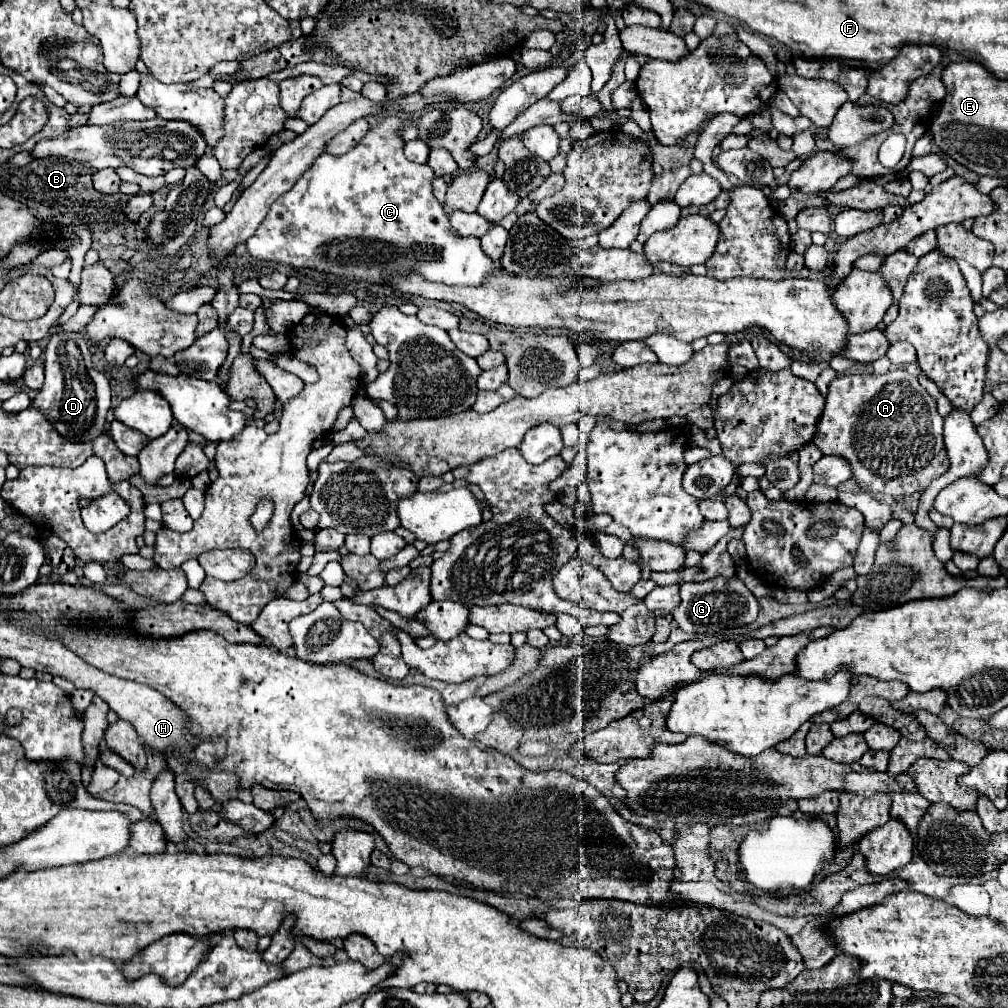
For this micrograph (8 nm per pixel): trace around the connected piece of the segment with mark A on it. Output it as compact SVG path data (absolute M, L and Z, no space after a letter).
M905 368L889 370L887 374L845 374L829 384L825 408L819 416L813 444L823 454L845 456L851 466L857 484L873 494L889 494L895 498L919 492L921 486L929 486L931 480L939 478L949 470L949 456L943 446L943 418L935 408L935 400L919 384L917 376Z

